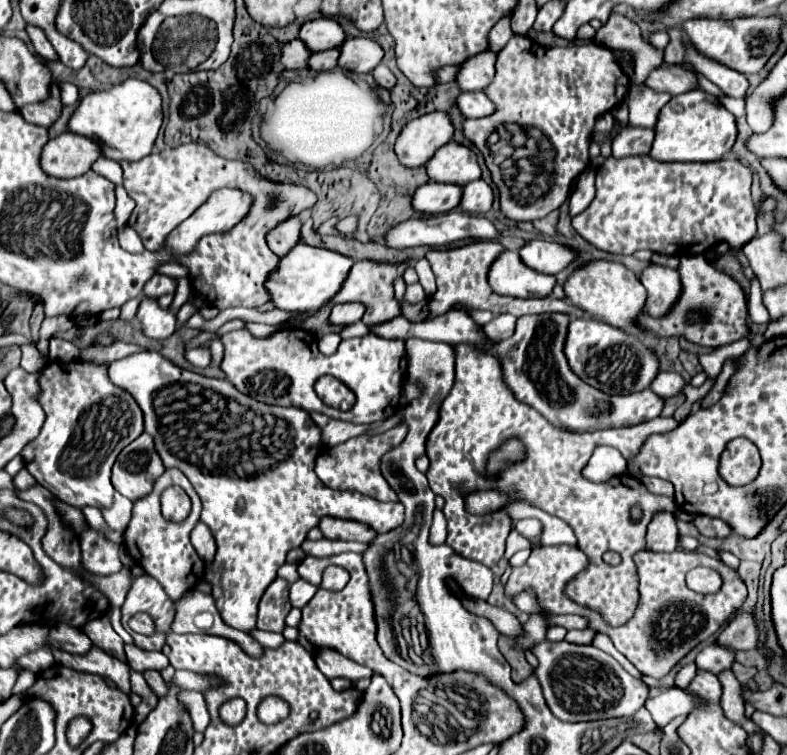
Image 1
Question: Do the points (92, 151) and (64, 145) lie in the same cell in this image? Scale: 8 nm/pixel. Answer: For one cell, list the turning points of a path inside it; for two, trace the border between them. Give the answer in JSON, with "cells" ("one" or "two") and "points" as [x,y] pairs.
{"cells":"one","points":[[73,151],[67,143]]}

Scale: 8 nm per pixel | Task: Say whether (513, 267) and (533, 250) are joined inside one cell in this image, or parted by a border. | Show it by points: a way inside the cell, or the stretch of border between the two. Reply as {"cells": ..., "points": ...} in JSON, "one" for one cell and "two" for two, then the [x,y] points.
{"cells":"two","points":[[519,252],[522,261],[528,267],[530,267],[530,269],[533,269],[538,273],[555,275]]}

